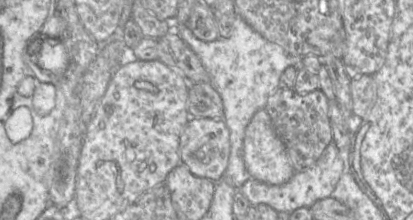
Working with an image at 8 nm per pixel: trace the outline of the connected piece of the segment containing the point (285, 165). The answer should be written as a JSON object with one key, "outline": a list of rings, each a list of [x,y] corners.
{"outline":[[[265,108],[257,111],[246,127],[243,156],[251,179],[266,184],[284,184],[295,173],[286,146]]]}

